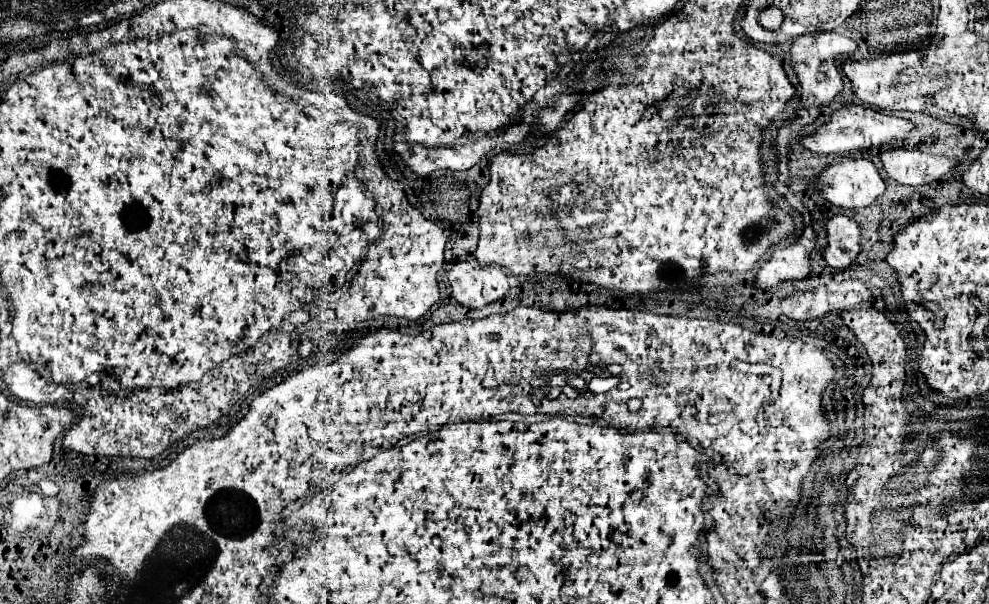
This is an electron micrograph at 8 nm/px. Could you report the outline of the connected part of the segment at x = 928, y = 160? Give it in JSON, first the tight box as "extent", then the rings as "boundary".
{"extent":[879,148,957,186],"boundary":[[[905,148],[887,150],[879,158],[883,162],[885,172],[899,184],[907,186],[919,186],[941,180],[947,172],[957,168],[957,162],[953,158],[931,156],[919,150]]]}

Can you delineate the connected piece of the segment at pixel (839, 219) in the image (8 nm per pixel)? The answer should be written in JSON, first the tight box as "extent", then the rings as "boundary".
{"extent":[823,214,861,270],"boundary":[[[835,214],[827,220],[827,246],[823,248],[823,260],[837,270],[845,270],[853,264],[853,258],[861,250],[859,224],[843,214]]]}

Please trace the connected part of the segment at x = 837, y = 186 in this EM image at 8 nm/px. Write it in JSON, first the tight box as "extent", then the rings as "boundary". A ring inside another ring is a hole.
{"extent":[809,158,887,210],"boundary":[[[845,158],[845,160],[833,162],[823,172],[819,172],[813,178],[813,186],[809,190],[811,192],[819,192],[821,198],[831,202],[833,206],[847,208],[847,210],[861,210],[861,208],[867,208],[869,204],[873,204],[879,196],[883,196],[885,194],[885,186],[887,184],[885,184],[883,176],[879,174],[879,170],[875,168],[873,162]]]}

